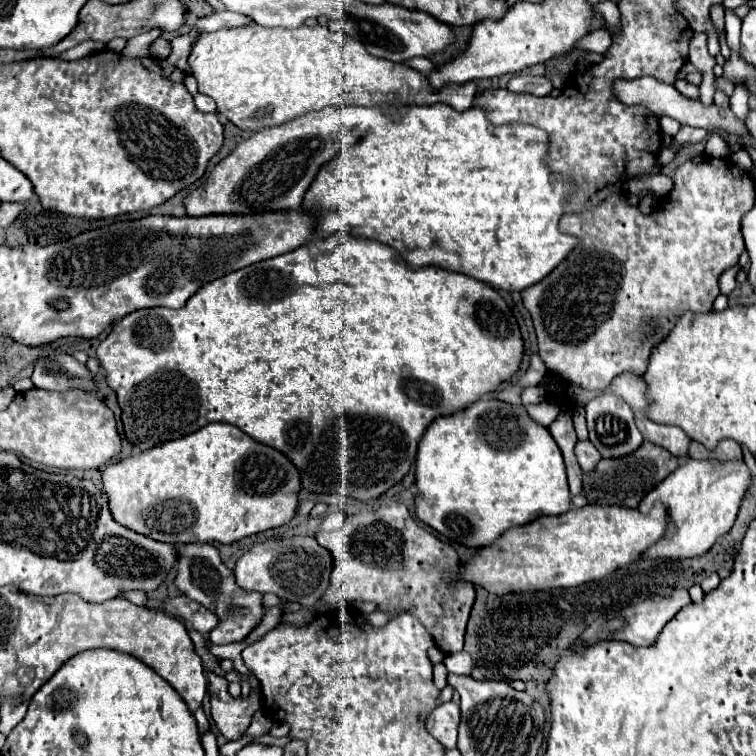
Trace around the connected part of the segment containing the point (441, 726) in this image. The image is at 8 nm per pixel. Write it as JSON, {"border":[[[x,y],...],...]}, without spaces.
{"border":[[[444,703],[438,705],[432,715],[428,715],[428,733],[440,741],[446,749],[454,749],[456,747],[456,729],[458,729],[458,721],[460,721],[460,707],[456,703]]]}

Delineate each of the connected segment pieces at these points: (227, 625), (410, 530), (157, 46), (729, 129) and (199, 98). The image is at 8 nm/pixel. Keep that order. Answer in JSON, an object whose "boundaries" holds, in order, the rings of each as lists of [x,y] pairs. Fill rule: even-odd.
{"boundaries":[[[[192,543],[180,547],[180,561],[176,565],[176,587],[190,599],[202,603],[218,617],[218,625],[208,633],[208,639],[216,645],[242,641],[262,621],[266,609],[262,605],[262,593],[246,591],[236,585],[234,573],[220,561],[218,549],[206,543]]],[[[404,503],[350,515],[340,529],[322,533],[316,539],[334,555],[332,585],[324,593],[324,603],[336,607],[340,601],[362,599],[376,603],[378,611],[386,611],[392,617],[402,613],[416,615],[444,655],[462,651],[464,629],[474,605],[474,587],[456,583],[450,591],[442,579],[442,571],[458,573],[460,561],[456,551],[418,527]]],[[[160,37],[160,39],[150,47],[150,51],[152,51],[152,55],[154,55],[156,59],[166,59],[166,57],[170,55],[170,41],[166,41],[164,37]]],[[[640,77],[640,79],[632,79],[632,81],[616,81],[614,91],[616,91],[616,95],[618,95],[618,99],[622,103],[626,103],[626,105],[644,105],[650,111],[654,111],[658,117],[668,115],[668,117],[676,119],[680,125],[702,127],[702,129],[706,129],[710,133],[722,129],[722,131],[726,131],[730,135],[736,135],[736,137],[746,137],[748,135],[746,125],[730,109],[722,109],[718,105],[704,107],[698,99],[688,99],[680,91],[676,91],[676,87],[660,83],[654,77]]],[[[202,93],[194,95],[194,103],[196,103],[196,109],[202,111],[202,113],[214,113],[216,111],[216,103],[212,97],[206,97]]]]}

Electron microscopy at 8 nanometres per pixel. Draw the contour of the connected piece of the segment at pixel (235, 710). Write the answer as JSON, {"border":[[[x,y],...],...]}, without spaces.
{"border":[[[208,673],[210,681],[210,703],[212,703],[212,719],[218,731],[228,739],[236,741],[244,735],[250,725],[252,715],[262,707],[260,691],[248,696],[232,697],[228,693],[228,681],[214,673]]]}

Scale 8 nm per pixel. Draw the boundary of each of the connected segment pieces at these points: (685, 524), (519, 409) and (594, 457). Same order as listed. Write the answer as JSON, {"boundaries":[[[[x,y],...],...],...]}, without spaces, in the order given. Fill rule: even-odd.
{"boundaries":[[[[688,459],[684,467],[678,467],[640,501],[638,509],[642,513],[648,513],[656,499],[662,501],[664,507],[668,505],[666,533],[652,547],[648,547],[648,551],[644,551],[644,559],[688,559],[704,555],[716,539],[734,525],[740,501],[750,481],[750,471],[742,461],[720,463]]],[[[480,399],[474,405],[470,405],[468,409],[448,415],[448,417],[438,417],[428,425],[428,431],[424,433],[424,437],[420,439],[418,445],[418,455],[416,455],[416,489],[418,495],[414,499],[416,505],[416,515],[420,521],[424,521],[426,525],[430,525],[434,531],[438,531],[440,535],[466,545],[466,547],[484,547],[490,545],[496,537],[500,537],[508,527],[512,525],[526,525],[530,521],[534,521],[538,515],[562,515],[570,509],[570,493],[568,493],[568,481],[566,481],[566,469],[564,469],[564,461],[560,455],[560,449],[556,447],[556,441],[552,439],[550,431],[542,425],[538,425],[524,409],[524,405],[510,405],[506,401],[500,399]]],[[[578,441],[576,443],[576,459],[578,459],[578,465],[582,467],[582,471],[594,471],[596,463],[602,459],[600,453],[596,451],[596,447],[590,443],[590,441]]]]}

